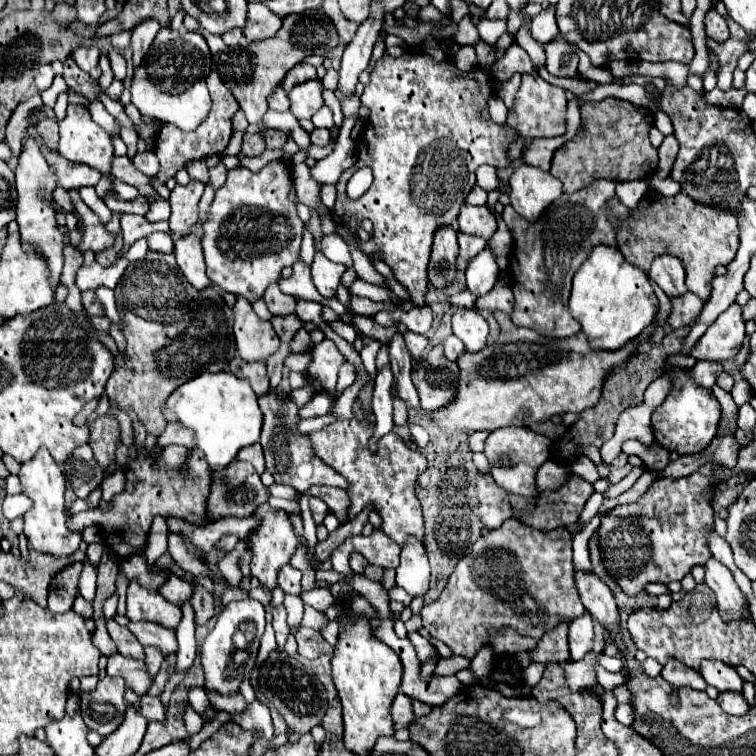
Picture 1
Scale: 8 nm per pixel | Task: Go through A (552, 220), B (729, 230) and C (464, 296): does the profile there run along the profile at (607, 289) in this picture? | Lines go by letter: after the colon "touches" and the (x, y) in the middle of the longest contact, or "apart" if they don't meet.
A: touches (573, 276)
B: touches (629, 261)
C: apart

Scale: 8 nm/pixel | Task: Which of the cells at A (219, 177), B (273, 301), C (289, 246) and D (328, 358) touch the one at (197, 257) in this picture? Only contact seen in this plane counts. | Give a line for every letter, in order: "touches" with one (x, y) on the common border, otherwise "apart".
A: apart
B: apart
C: touches (204, 259)
D: apart

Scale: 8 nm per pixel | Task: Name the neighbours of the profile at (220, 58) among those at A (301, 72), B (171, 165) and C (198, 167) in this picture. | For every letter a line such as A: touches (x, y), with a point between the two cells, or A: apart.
A: touches (290, 69)
B: touches (227, 86)
C: apart

